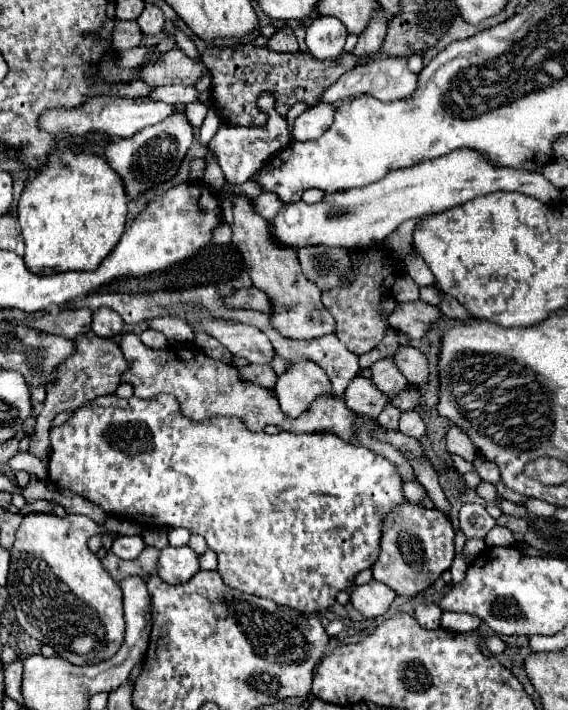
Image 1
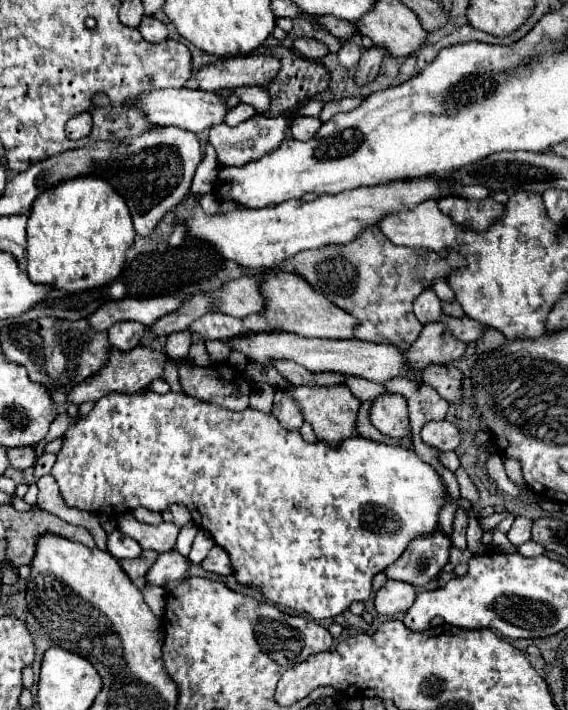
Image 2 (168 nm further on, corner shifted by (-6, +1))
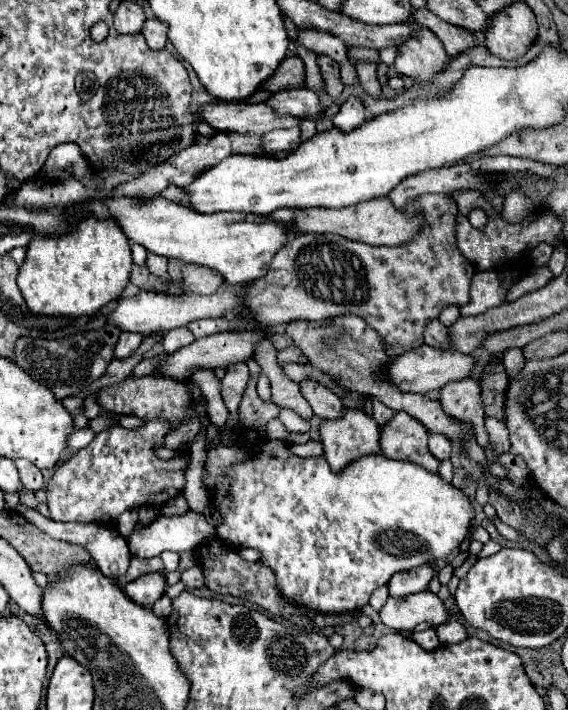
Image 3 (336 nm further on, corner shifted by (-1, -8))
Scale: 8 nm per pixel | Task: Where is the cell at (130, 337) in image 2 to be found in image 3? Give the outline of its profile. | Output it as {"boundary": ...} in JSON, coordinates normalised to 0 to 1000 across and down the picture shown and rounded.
{"boundary":[[[215,468],[204,487],[201,487],[201,504],[222,504],[229,501],[250,482],[250,470],[236,470],[236,468]]]}

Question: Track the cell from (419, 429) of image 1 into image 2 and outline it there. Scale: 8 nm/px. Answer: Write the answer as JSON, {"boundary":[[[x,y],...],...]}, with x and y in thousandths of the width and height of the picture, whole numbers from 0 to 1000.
{"boundary":[[[755,593],[741,604],[741,618],[748,627],[766,630],[773,635],[798,635],[812,621],[812,610],[790,593]]]}

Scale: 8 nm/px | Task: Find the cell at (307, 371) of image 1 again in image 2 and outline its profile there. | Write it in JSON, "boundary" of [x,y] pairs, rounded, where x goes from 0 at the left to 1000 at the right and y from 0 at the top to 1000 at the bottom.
{"boundary":[[[607,542],[593,545],[519,545],[516,554],[519,565],[533,576],[537,593],[544,593],[555,604],[555,613],[562,621],[572,621],[583,630],[593,630],[600,621],[614,615],[632,615],[629,610],[629,582],[636,573],[636,565],[614,551]]]}

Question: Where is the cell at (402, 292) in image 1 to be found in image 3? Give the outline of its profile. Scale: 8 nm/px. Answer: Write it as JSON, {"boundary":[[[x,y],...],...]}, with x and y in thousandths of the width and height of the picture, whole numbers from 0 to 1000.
{"boundary":[[[754,451],[746,459],[746,482],[761,490],[778,490],[778,493],[792,493],[792,482],[789,482],[789,462],[771,451]]]}

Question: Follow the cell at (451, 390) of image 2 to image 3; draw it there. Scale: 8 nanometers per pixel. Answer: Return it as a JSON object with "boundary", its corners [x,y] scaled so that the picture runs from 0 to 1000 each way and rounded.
{"boundary":[[[817,532],[817,535],[789,538],[785,544],[778,544],[771,566],[775,566],[782,583],[789,583],[792,589],[799,589],[813,597],[817,594],[831,597],[842,628],[856,631],[859,611],[852,603],[852,577],[849,577],[842,552],[845,552],[842,538],[831,532]]]}

